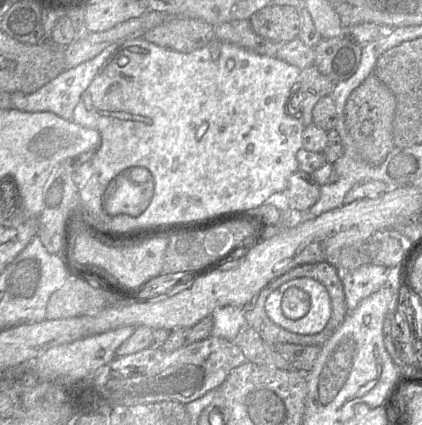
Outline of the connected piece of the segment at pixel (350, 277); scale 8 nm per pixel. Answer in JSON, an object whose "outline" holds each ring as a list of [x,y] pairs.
{"outline":[[[366,264],[349,273],[339,273],[349,312],[354,310],[364,298],[377,292],[383,287],[390,275],[390,271],[391,268],[382,265]]]}

